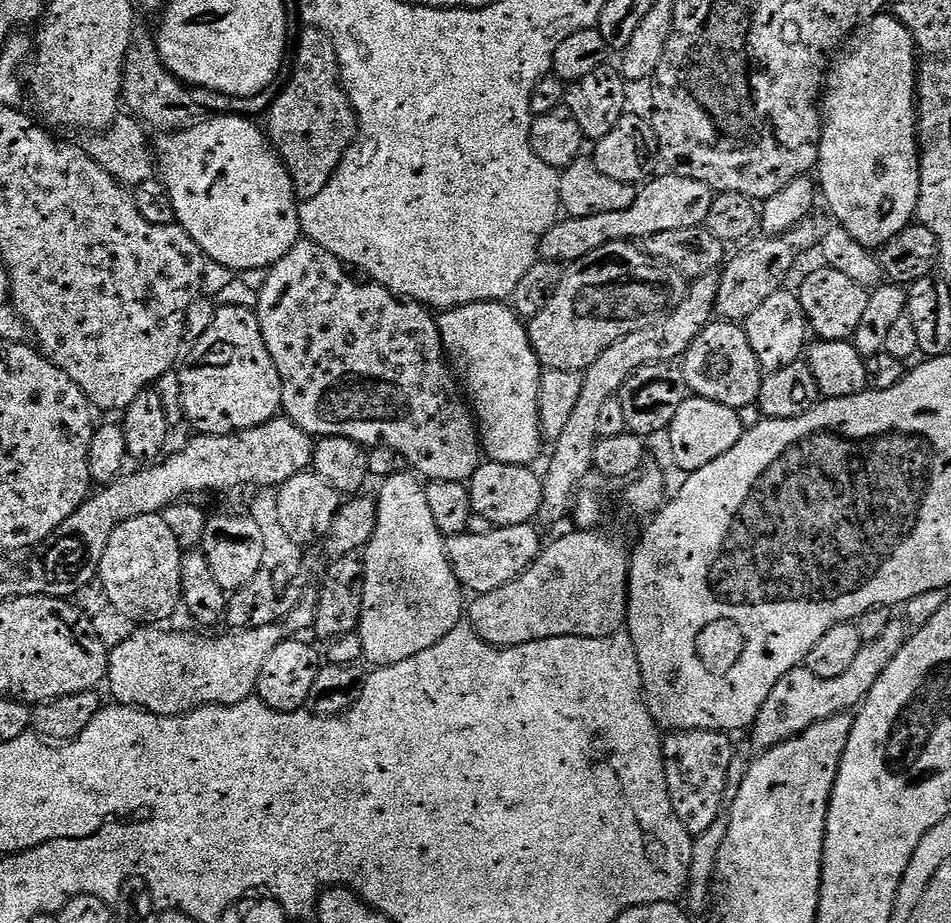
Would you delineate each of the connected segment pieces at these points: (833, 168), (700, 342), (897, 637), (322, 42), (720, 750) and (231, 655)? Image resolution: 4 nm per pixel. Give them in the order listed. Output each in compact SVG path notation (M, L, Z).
M881 14L870 18L862 27L856 29L842 47L835 53L826 73L822 89L822 127L820 129L820 163L818 165L818 188L822 193L822 200L828 203L832 216L839 227L844 228L862 246L873 250L883 248L894 234L913 223L916 207L920 197L920 149L918 147L918 117L916 114L916 66L918 53L912 35L902 26L900 20L891 14Z
M713 322L698 334L682 358L685 389L693 397L709 399L722 406L743 410L757 403L760 396L762 369L754 358L743 327L736 322Z
M893 618L890 626L886 626L886 630L878 638L874 638L874 642L864 643L862 650L858 650L858 658L854 658L854 663L843 674L838 674L838 678L818 678L818 674L810 674L810 670L803 666L790 670L790 674L783 676L774 690L770 690L770 698L766 698L762 710L758 710L758 718L750 729L753 746L756 750L773 748L792 740L826 718L859 709L870 690L874 690L874 682L882 678L882 670L886 670L886 666L894 662L894 654L902 650L909 635L907 623L903 619Z
M305 27L303 31L300 41L297 44L295 41L294 44L296 65L292 68L292 77L289 78L284 93L273 102L272 113L268 116L268 128L266 127L266 135L280 155L280 161L288 167L296 199L300 202L315 198L317 194L322 194L322 190L326 190L330 178L336 172L336 167L348 153L348 147L356 141L358 131L356 111L352 109L352 104L340 83L338 54L330 38L325 32L319 32L316 28Z
M710 730L668 732L663 737L660 749L670 806L674 806L678 822L682 822L684 829L694 838L706 834L706 830L710 830L710 825L718 819L718 810L724 808L722 798L726 794L726 778L734 763L732 740L727 732Z
M279 622L248 631L233 631L228 634L230 636L220 636L217 640L191 636L188 632L163 632L165 629L160 626L137 627L133 636L126 637L117 648L111 649L106 688L112 691L111 699L115 703L125 704L127 708L140 708L143 712L153 712L159 716L181 716L211 704L237 704L255 693L258 674L262 674L266 658L270 658L270 654L274 654L274 650L286 638L284 626Z

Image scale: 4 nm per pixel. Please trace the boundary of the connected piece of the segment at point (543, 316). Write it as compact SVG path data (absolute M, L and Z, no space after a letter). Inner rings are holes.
M626 240L598 246L598 250L586 254L586 258L573 260L561 271L545 308L527 325L528 337L534 354L540 359L541 369L570 370L583 374L598 358L598 354L606 350L606 346L614 346L618 338L626 338L626 334L634 334L634 330L657 324L661 316L668 315L679 305L685 291L685 277L673 268L657 264L645 254L643 247Z

